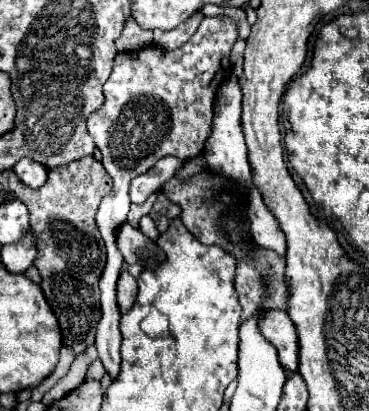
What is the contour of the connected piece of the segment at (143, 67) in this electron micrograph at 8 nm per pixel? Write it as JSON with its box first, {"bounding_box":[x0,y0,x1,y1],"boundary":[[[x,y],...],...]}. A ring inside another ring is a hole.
{"bounding_box":[88,16,238,380],"boundary":[[[214,16],[214,18],[204,18],[198,30],[194,32],[194,36],[180,48],[162,50],[160,46],[150,44],[148,48],[140,48],[140,52],[118,54],[114,60],[114,70],[104,84],[104,104],[100,110],[88,116],[88,134],[94,138],[96,148],[102,152],[102,164],[114,182],[112,192],[102,200],[100,210],[96,214],[96,224],[100,228],[100,234],[106,242],[106,252],[108,252],[108,262],[100,278],[102,320],[96,330],[96,350],[98,350],[98,358],[102,360],[112,380],[116,380],[116,376],[120,374],[120,344],[122,344],[122,336],[118,328],[120,310],[116,306],[116,282],[118,282],[124,258],[116,246],[116,228],[122,222],[126,222],[126,214],[130,210],[130,196],[128,196],[130,182],[132,178],[148,172],[164,156],[176,156],[180,160],[190,160],[204,150],[204,140],[208,140],[208,132],[212,132],[212,108],[214,108],[216,88],[228,78],[230,50],[236,40],[238,40],[238,24],[228,16]],[[164,106],[168,108],[170,118],[164,118]]]}

